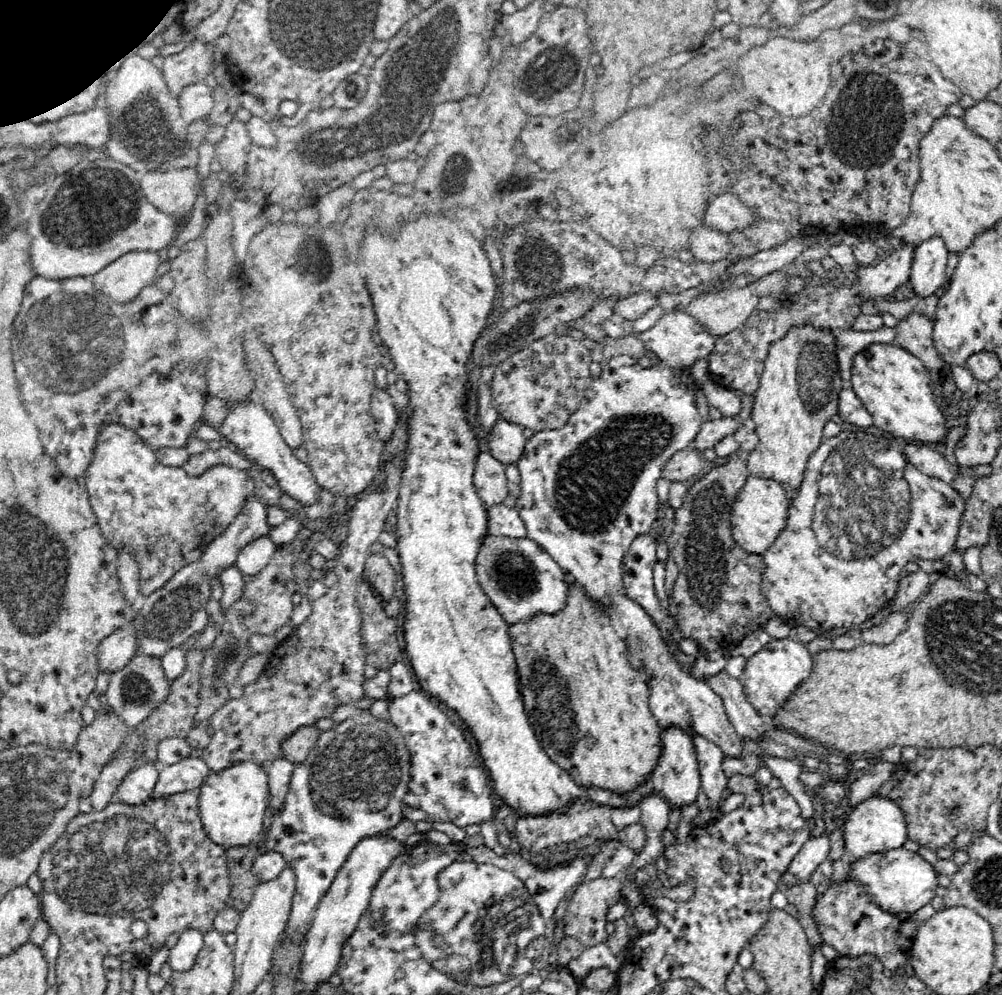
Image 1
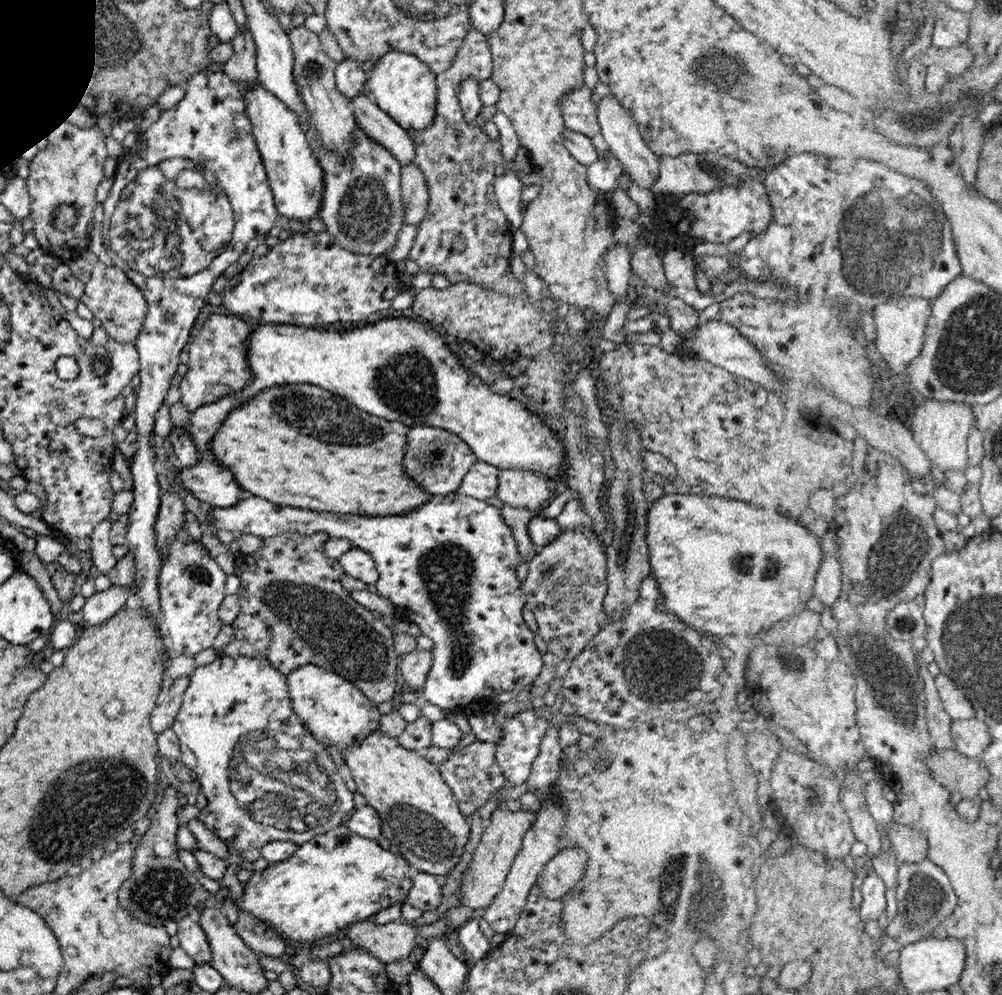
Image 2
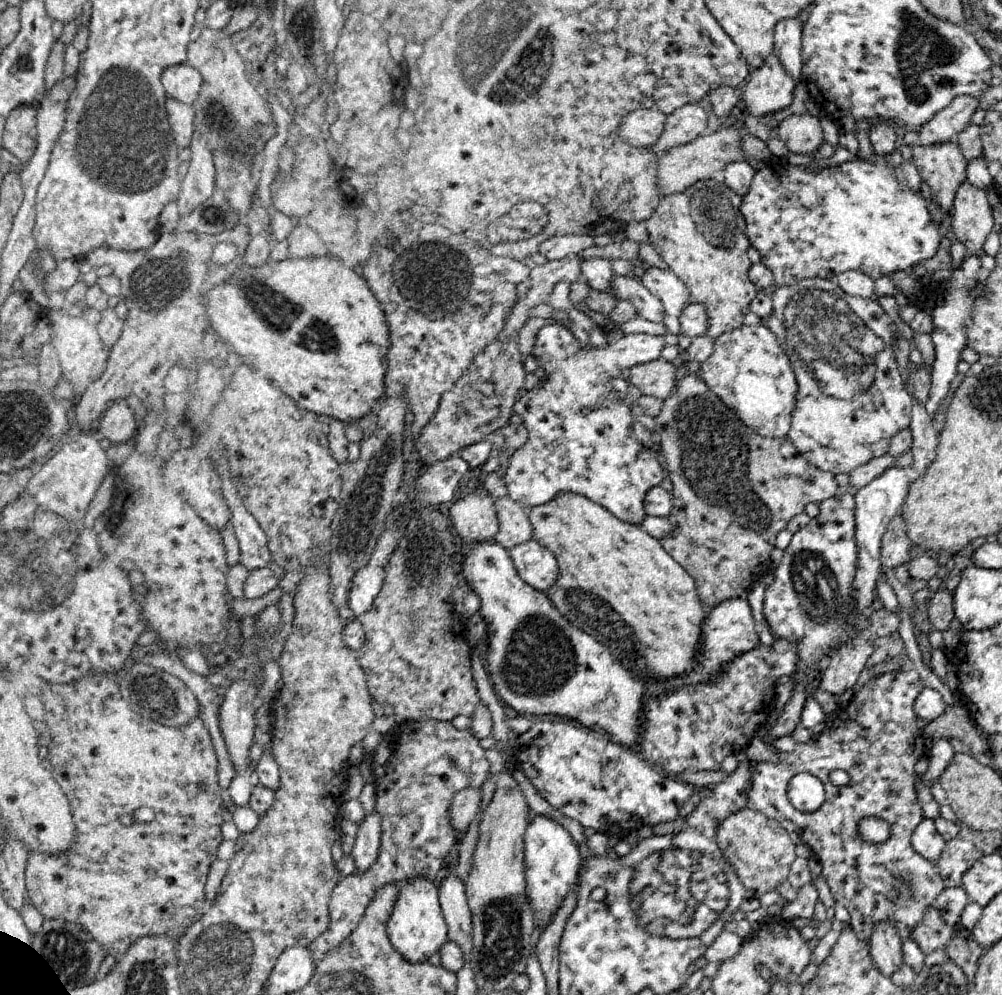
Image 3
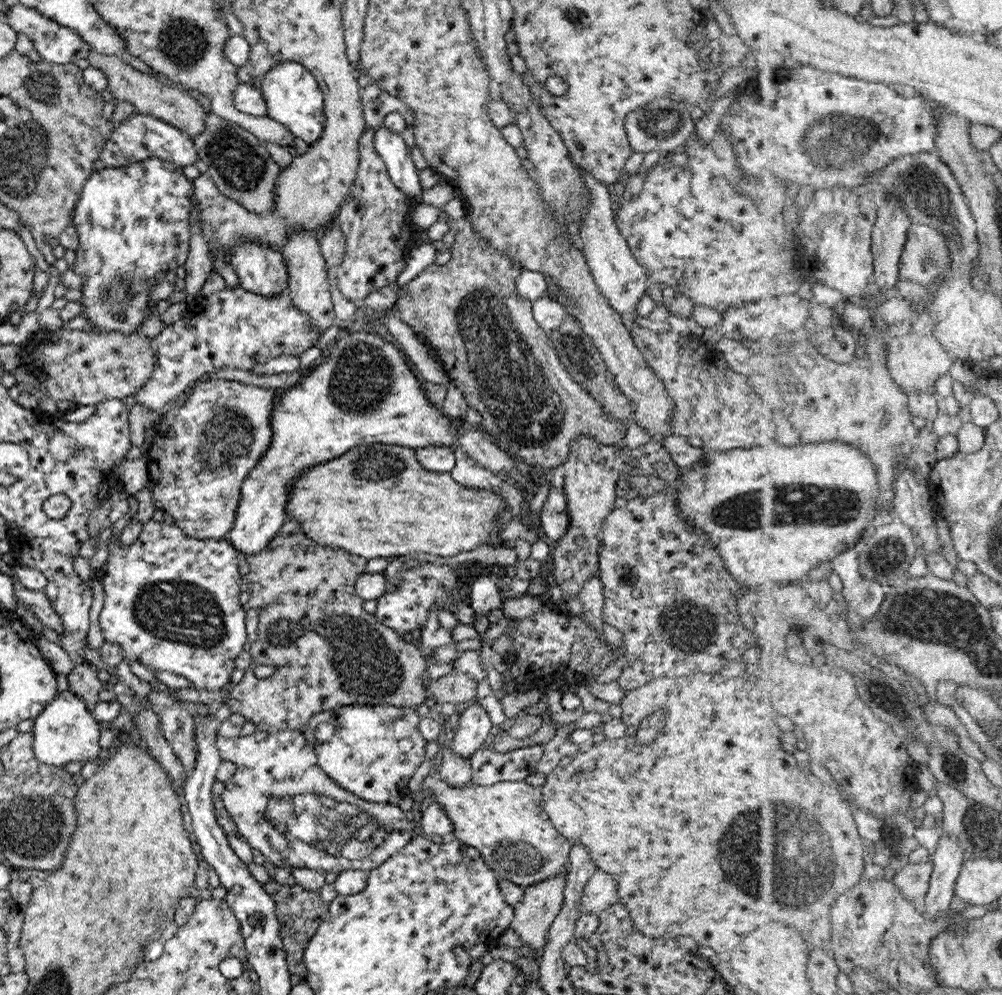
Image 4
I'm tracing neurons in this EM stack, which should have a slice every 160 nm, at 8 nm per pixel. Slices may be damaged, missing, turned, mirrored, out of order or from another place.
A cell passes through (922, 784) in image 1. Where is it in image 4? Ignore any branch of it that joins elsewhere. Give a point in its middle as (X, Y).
(29, 812)

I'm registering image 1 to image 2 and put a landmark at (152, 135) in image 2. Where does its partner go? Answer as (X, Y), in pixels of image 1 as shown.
(422, 994)

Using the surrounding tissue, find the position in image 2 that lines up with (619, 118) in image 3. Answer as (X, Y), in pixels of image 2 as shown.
(559, 891)

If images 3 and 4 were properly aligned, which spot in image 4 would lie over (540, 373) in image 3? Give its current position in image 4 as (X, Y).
(547, 619)

